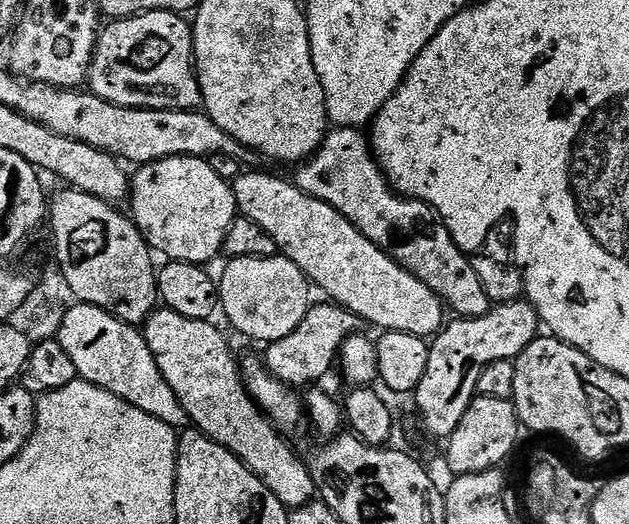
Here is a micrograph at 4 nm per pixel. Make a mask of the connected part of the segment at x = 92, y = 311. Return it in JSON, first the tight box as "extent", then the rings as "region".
{"extent":[57,302,189,428],"region":[[[80,302],[74,306],[63,311],[57,338],[65,353],[69,353],[69,361],[77,365],[79,378],[113,393],[118,399],[129,401],[129,405],[141,409],[141,413],[149,413],[149,417],[157,417],[157,421],[165,421],[165,425],[186,428],[189,420],[185,405],[177,401],[177,393],[169,389],[169,381],[165,381],[161,369],[157,369],[157,361],[142,330],[122,323],[100,307]]]}

